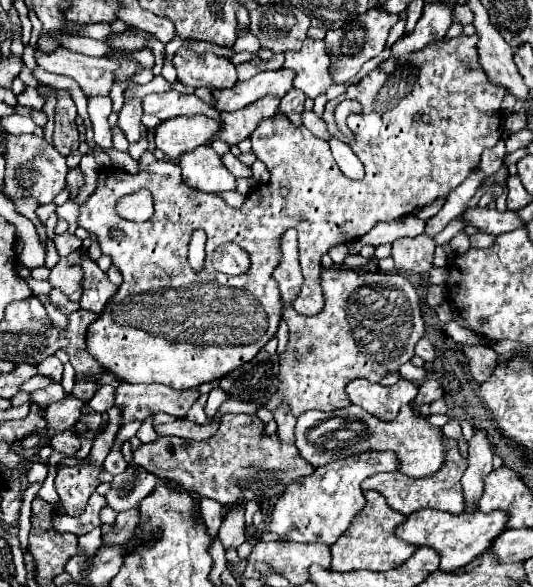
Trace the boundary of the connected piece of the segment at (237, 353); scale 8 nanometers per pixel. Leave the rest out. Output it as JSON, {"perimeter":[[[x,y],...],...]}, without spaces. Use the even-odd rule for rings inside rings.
{"perimeter":[[[460,35],[454,39],[438,39],[426,45],[422,51],[410,53],[408,57],[390,57],[388,61],[380,63],[372,73],[368,73],[360,83],[350,85],[348,91],[336,99],[328,101],[322,121],[330,137],[344,141],[352,147],[352,151],[362,159],[364,165],[364,179],[352,181],[342,175],[338,169],[328,139],[320,139],[312,135],[304,125],[294,125],[288,121],[286,115],[276,113],[270,119],[264,119],[256,131],[250,135],[252,151],[256,157],[270,169],[272,179],[268,185],[256,187],[244,201],[240,209],[232,209],[220,195],[198,193],[190,189],[182,181],[180,167],[170,161],[156,159],[150,151],[140,157],[140,171],[130,175],[126,171],[118,171],[116,167],[100,169],[98,189],[96,193],[80,205],[78,223],[86,231],[98,235],[98,243],[102,245],[102,253],[112,257],[112,263],[124,275],[124,281],[118,293],[112,297],[110,305],[106,305],[100,319],[88,327],[88,353],[98,359],[112,375],[116,375],[124,383],[162,383],[172,389],[194,389],[202,383],[210,383],[222,379],[230,371],[238,369],[240,365],[252,361],[256,353],[276,335],[280,319],[282,319],[282,297],[278,285],[270,285],[270,269],[274,269],[280,259],[280,239],[286,229],[298,231],[300,243],[300,267],[304,275],[304,285],[300,295],[292,301],[292,307],[300,315],[316,315],[324,307],[324,295],[320,287],[320,269],[322,269],[322,255],[326,255],[332,247],[350,243],[362,235],[366,235],[378,221],[394,221],[404,215],[410,215],[414,209],[420,209],[438,197],[446,197],[452,189],[456,189],[480,163],[480,155],[484,149],[494,147],[500,139],[500,103],[504,97],[504,87],[492,83],[482,67],[478,65],[478,35]],[[344,99],[356,99],[364,113],[360,113],[360,121],[356,129],[352,127],[354,137],[344,137],[332,121],[334,105]],[[138,189],[150,189],[154,197],[154,215],[146,223],[132,223],[116,215],[116,201],[122,195],[134,193]],[[110,229],[120,229],[120,239],[110,239]],[[194,229],[204,229],[208,235],[206,245],[206,261],[210,261],[212,251],[232,241],[248,251],[252,259],[252,267],[246,273],[246,293],[254,297],[254,305],[238,305],[238,309],[246,309],[238,321],[234,321],[234,337],[226,341],[226,345],[202,345],[198,341],[198,329],[202,327],[202,309],[194,309],[194,297],[190,297],[190,289],[186,285],[202,285],[202,281],[210,281],[206,273],[210,269],[200,269],[198,273],[188,263],[188,241]]]}

